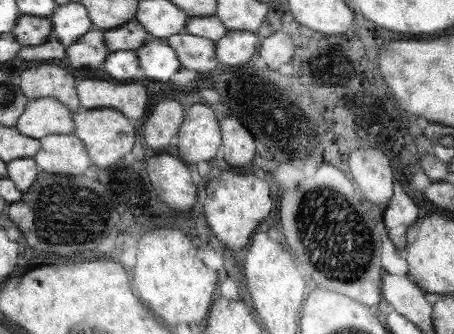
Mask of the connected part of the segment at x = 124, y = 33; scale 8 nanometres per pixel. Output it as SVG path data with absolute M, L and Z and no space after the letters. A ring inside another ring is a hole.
M136 18L118 28L104 30L104 33L105 45L111 53L138 50L145 45L145 38L149 37L148 31L145 31L145 27Z

